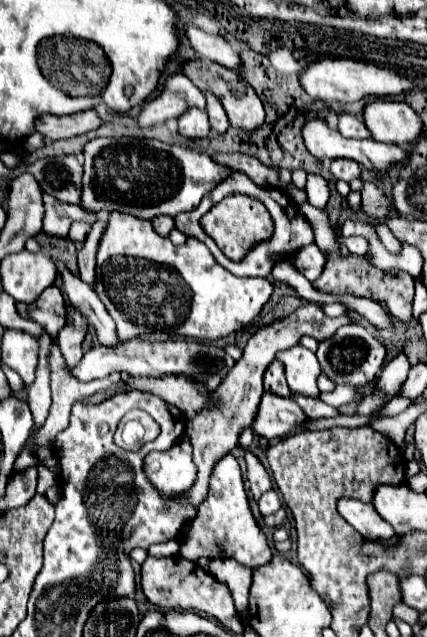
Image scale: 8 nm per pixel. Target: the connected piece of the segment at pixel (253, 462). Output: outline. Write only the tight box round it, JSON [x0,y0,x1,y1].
[246,452,272,498]

